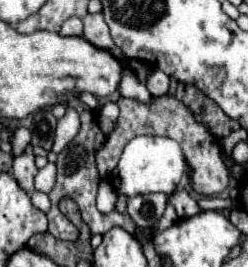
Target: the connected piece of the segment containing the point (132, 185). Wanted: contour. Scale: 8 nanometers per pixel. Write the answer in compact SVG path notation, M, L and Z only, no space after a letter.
M141 135L133 137L127 147L123 149L123 155L119 159L117 169L113 171L113 187L125 195L125 197L135 197L135 195L147 195L147 193L165 193L171 195L179 181L181 175L187 171L185 157L181 153L181 147L177 141L169 137L151 137L151 135Z

